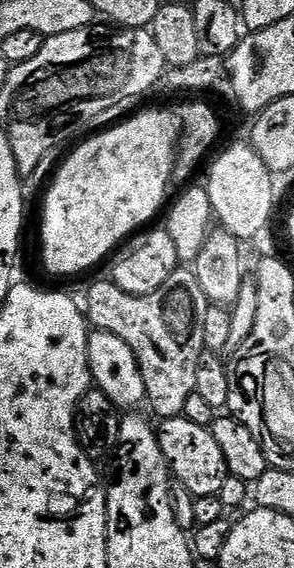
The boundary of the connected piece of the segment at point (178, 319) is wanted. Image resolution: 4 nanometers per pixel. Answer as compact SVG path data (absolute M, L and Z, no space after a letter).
M179 268L167 284L163 284L163 288L147 296L128 294L111 280L105 280L90 288L85 302L83 298L90 327L111 332L119 336L119 340L127 340L129 347L137 354L148 405L153 405L161 420L182 417L187 400L197 392L199 364L207 354L204 325L210 305L193 268Z

